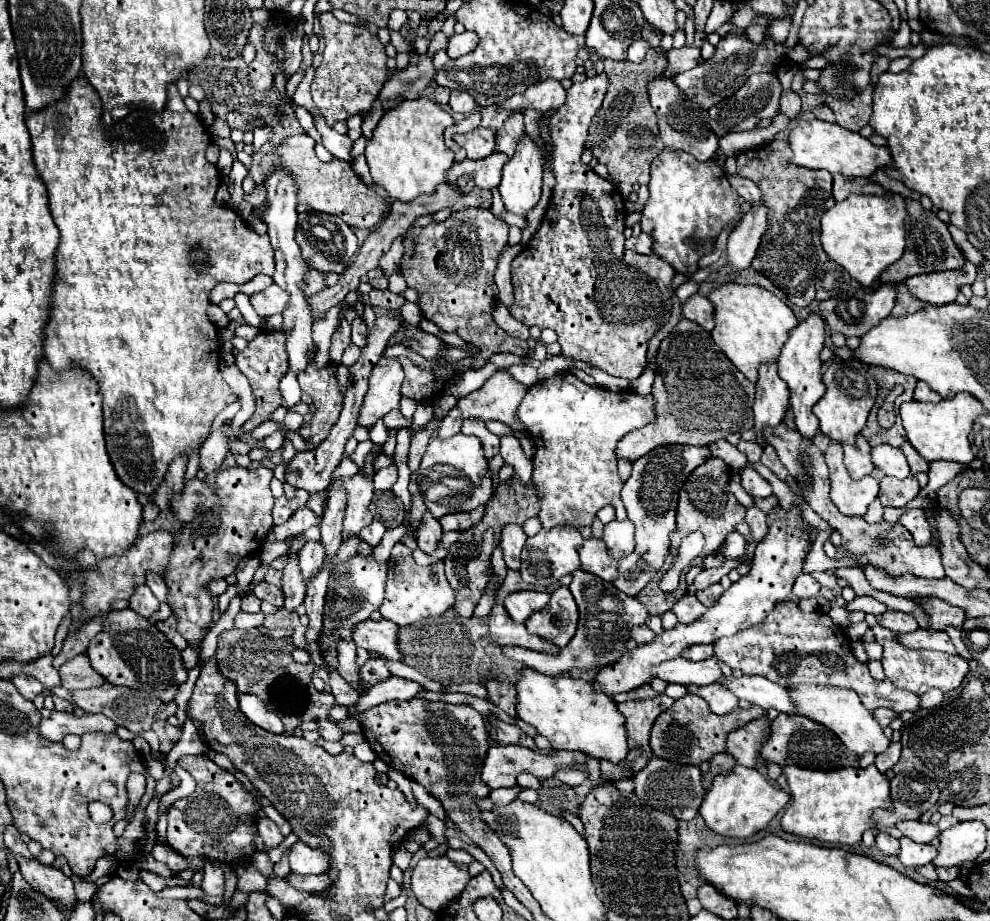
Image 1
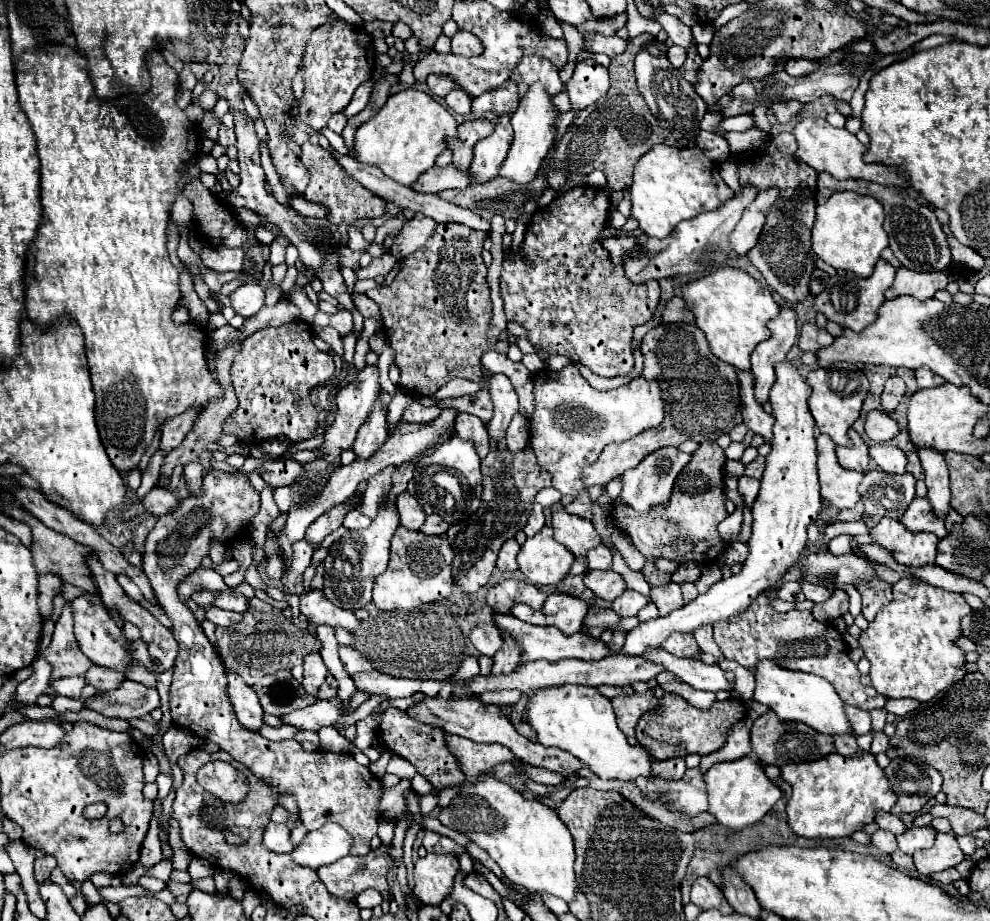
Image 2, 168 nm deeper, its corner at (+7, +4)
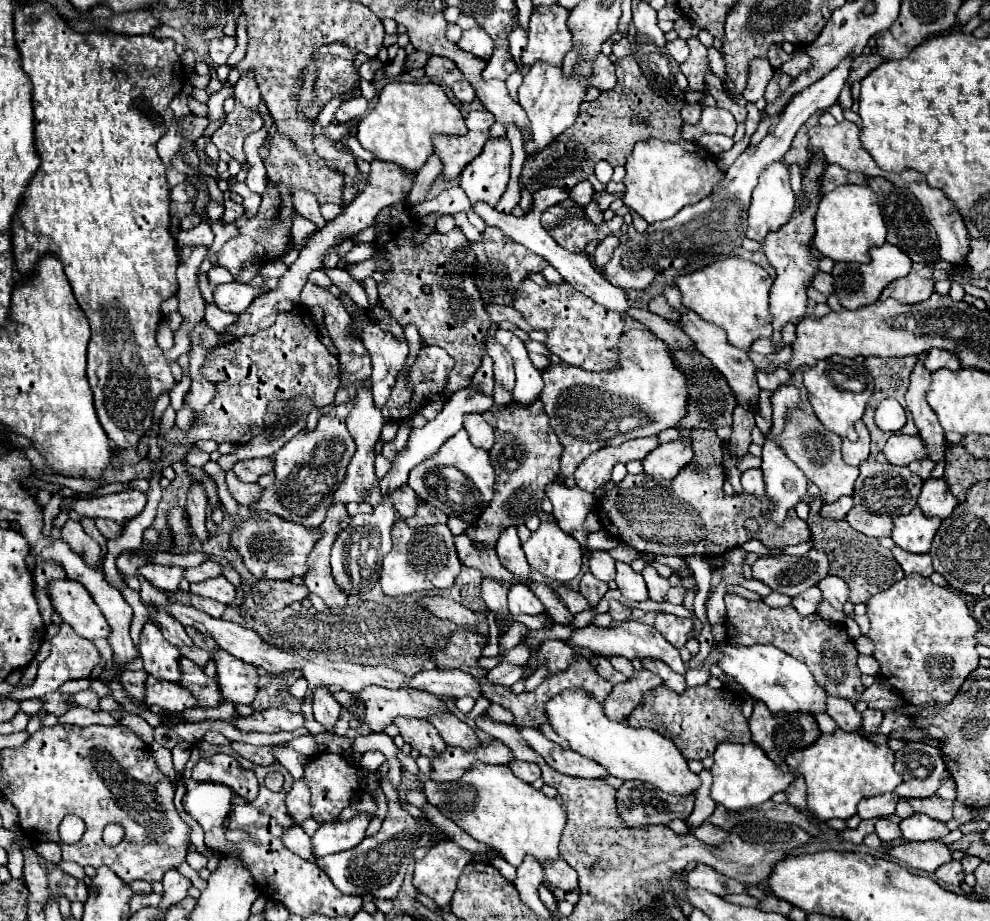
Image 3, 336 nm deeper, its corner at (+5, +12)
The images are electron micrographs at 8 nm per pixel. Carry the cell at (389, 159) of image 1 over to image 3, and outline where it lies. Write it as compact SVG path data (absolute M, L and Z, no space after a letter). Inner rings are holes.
M390 82L378 94L378 104L358 124L356 138L362 148L372 152L376 158L394 162L408 170L420 170L428 156L432 156L432 134L464 134L464 118L450 102L446 92L434 84L404 84Z

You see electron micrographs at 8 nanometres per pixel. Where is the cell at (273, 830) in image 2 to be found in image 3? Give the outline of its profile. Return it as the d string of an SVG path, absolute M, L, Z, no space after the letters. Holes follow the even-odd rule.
M292 826L292 828L284 830L284 844L286 844L288 850L292 850L294 854L298 854L300 858L314 862L310 836L300 826Z

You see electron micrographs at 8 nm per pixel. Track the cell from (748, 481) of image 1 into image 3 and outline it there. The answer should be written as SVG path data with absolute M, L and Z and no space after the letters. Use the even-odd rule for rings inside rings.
M746 470L746 472L742 474L742 488L744 488L744 492L748 492L748 494L764 496L764 494L766 494L766 488L764 488L762 472L760 472L760 470Z

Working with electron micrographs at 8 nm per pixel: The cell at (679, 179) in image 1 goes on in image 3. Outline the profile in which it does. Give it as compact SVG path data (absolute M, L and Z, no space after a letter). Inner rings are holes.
M656 138L640 140L626 162L626 192L624 204L638 212L648 224L672 218L686 204L696 204L712 192L712 188L724 178L724 172L716 166L710 154L700 150L684 148L678 142L662 142Z

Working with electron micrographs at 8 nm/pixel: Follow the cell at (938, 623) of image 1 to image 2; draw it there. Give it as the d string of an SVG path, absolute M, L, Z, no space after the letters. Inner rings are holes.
M920 580L896 582L892 586L892 594L892 602L878 612L878 616L860 636L860 646L864 648L864 654L872 664L872 686L886 698L916 698L920 702L928 702L950 684L962 680L966 674L964 652L954 646L954 640L960 636L960 618L972 608L962 594L948 592Z

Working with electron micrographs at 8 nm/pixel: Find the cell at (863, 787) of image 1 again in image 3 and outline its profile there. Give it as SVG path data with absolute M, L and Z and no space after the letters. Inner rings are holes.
M836 728L824 734L804 750L786 756L786 764L804 776L808 786L808 810L816 820L850 818L856 814L856 804L862 798L894 792L900 784L900 774L894 770L894 750L888 744L874 744L858 732L844 732Z

